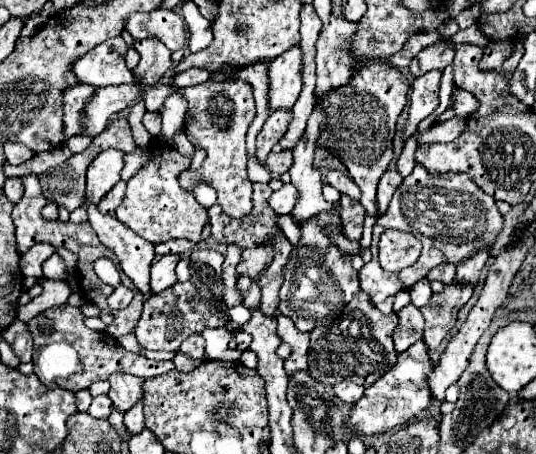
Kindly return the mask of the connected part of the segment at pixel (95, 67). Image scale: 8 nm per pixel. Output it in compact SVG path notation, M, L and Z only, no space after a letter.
M121 36L109 38L103 44L89 50L85 56L77 58L71 64L71 72L79 82L91 86L109 86L109 84L141 84L135 74L125 66L125 52L129 46Z

